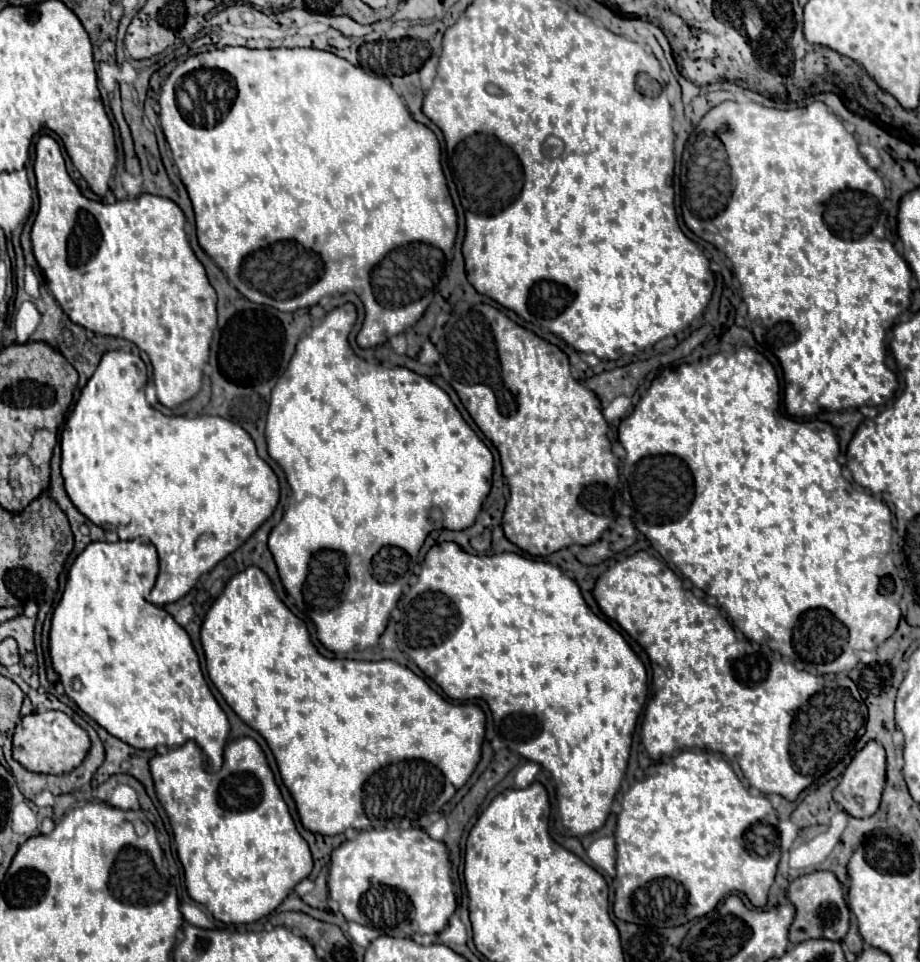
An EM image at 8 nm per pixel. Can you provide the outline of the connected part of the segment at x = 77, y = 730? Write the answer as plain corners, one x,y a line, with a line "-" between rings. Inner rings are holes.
45,711
45,713
31,713
21,719
13,733
13,759
21,763
25,769
33,773
45,775
61,775
73,771
89,749
87,733
65,713
61,711

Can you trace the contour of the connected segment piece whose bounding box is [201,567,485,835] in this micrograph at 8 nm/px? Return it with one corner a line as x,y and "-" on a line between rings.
247,567
237,573
223,589
219,599
207,611
201,625
201,645
205,651
205,665
209,679
223,695
227,705
245,721
251,729
255,729
269,745
275,755
283,785
289,789
301,823
307,831
319,835
339,835
345,829
385,829
395,827
395,819
403,825
413,823
415,819
439,811
471,777
473,769
481,759
481,743
485,737
485,715
477,705
453,705
445,701
439,693
435,693
421,677
417,677
411,669
395,663
395,661
349,661
349,659
327,659
323,657
315,645
311,643
307,625
297,619
283,601
275,595
267,575
259,567

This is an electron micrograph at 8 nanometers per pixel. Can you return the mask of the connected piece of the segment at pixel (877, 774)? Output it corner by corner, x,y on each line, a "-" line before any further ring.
869,741
843,771
839,785
833,791
833,799
843,807
843,811
847,811
853,817
871,817
879,809
883,785
885,785
885,751
879,743

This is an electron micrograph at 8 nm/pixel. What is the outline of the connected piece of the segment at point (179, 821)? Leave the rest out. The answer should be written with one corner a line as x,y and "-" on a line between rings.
241,737
241,739
235,739
233,743
229,743
225,747
225,753
223,753
223,767
217,771
217,773
207,773
201,765
199,765
199,747
193,743
193,741
187,741
185,745
181,747
175,747
175,749
169,749
167,753
163,755
155,755
151,757
149,761
149,771
151,771
151,777
153,777
153,785
155,785
155,793
157,793
157,799
159,803
163,805
167,817
169,817
169,823
171,823
171,829
173,829
173,837
175,837
175,845
177,845
177,855
179,855
179,861
185,869
185,885
187,885
187,891
189,891
189,897
201,905
205,905
205,909
217,919
217,921
223,921
223,923
253,923
261,917
265,917
267,913
271,913
273,909
277,909
281,905
281,901
287,897
289,889
293,885
297,885
301,879
305,879
311,869
313,869
313,859
311,859
311,851
305,843
305,839
297,833
295,829
295,823
287,811
287,805
279,793
279,787
275,785
275,779
273,779
273,773
267,765
267,759
261,751
261,747
251,739
251,737

